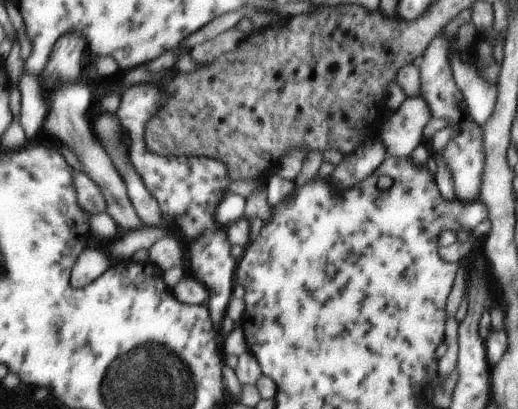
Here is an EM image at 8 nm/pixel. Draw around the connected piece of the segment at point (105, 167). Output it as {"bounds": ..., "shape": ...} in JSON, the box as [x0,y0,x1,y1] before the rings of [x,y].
{"bounds":[46,84,146,231],"shape":[[[60,84],[58,88],[54,90],[48,90],[50,94],[50,104],[52,104],[52,114],[46,122],[46,128],[56,134],[64,144],[70,144],[70,148],[80,156],[82,160],[83,168],[87,171],[87,174],[102,188],[110,208],[108,213],[118,222],[118,226],[124,228],[124,230],[134,231],[142,230],[146,228],[144,220],[138,216],[138,210],[134,208],[130,196],[128,196],[129,188],[122,178],[122,174],[115,166],[114,160],[110,158],[110,154],[106,152],[106,148],[102,146],[102,142],[98,140],[98,136],[94,134],[92,126],[90,126],[90,120],[88,120],[88,112],[94,104],[94,98],[92,98],[92,92],[86,84],[76,84],[76,86],[70,86],[70,84]]]}

